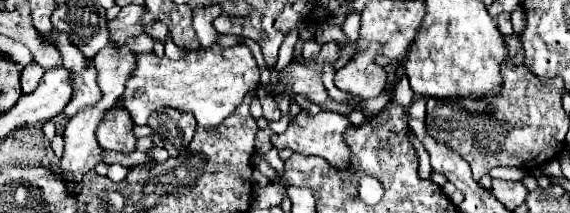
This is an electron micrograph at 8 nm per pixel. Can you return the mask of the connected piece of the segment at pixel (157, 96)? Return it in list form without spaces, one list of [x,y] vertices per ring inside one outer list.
[[[214,44],[210,48],[190,50],[180,60],[170,60],[166,56],[160,60],[160,56],[156,56],[156,54],[138,54],[136,68],[134,68],[130,80],[126,82],[126,90],[124,90],[122,98],[124,98],[124,108],[130,112],[132,120],[140,126],[146,124],[152,110],[156,110],[160,106],[170,106],[170,108],[180,108],[184,112],[192,112],[202,128],[216,128],[216,124],[222,124],[222,120],[228,118],[236,110],[240,100],[248,92],[254,92],[258,88],[258,84],[260,84],[260,70],[258,70],[258,64],[248,46],[236,44],[232,48],[220,48]]]

